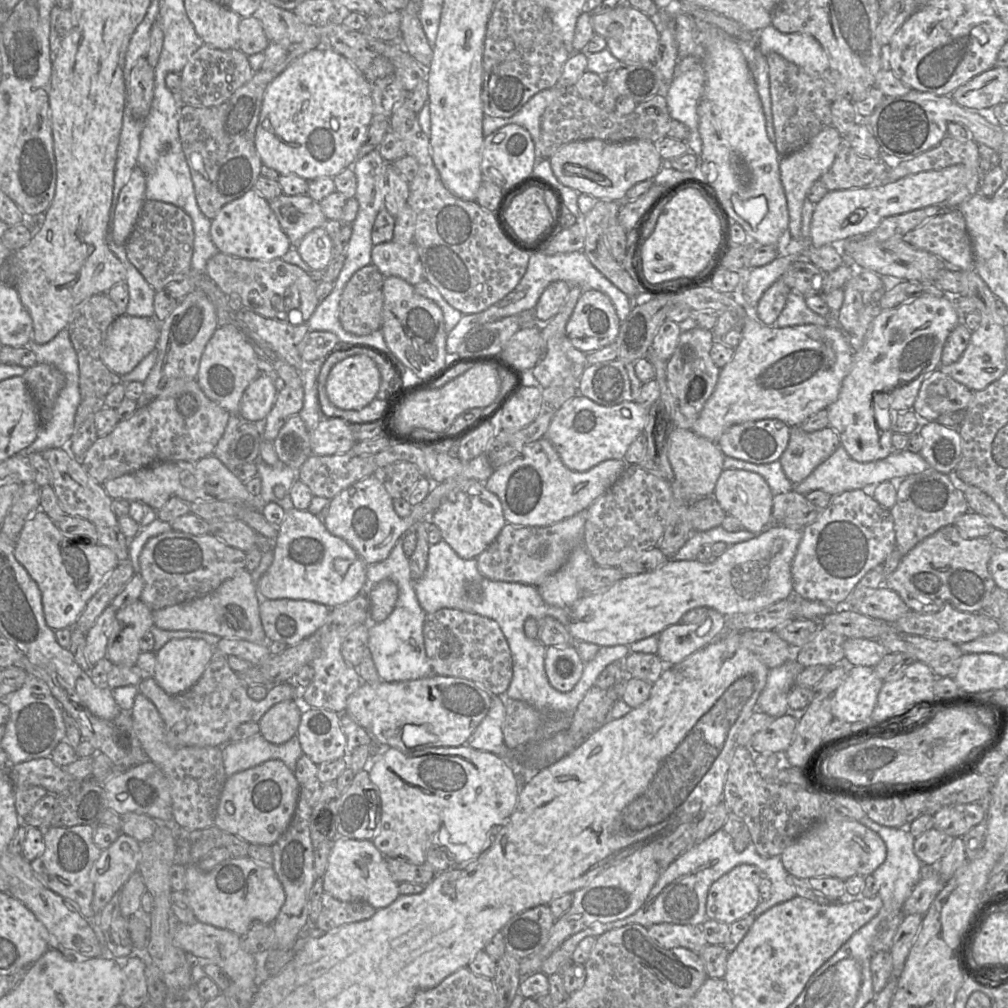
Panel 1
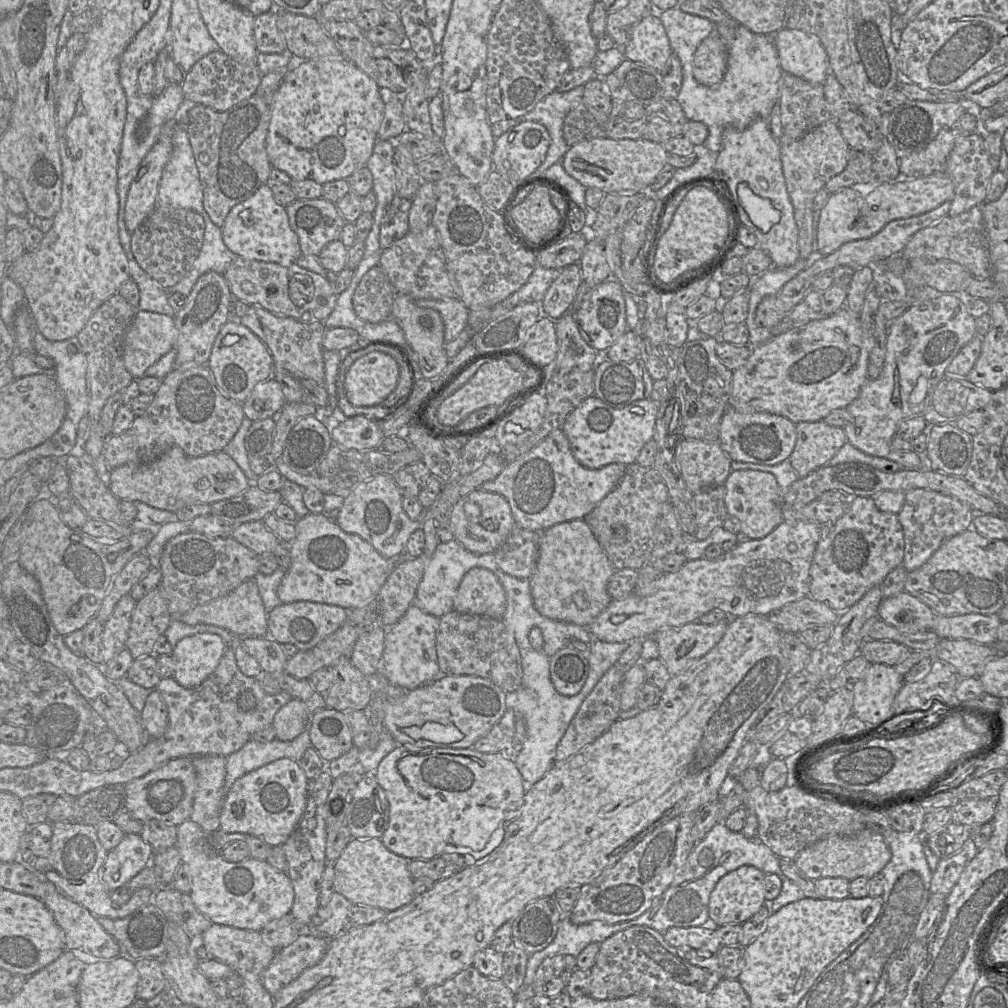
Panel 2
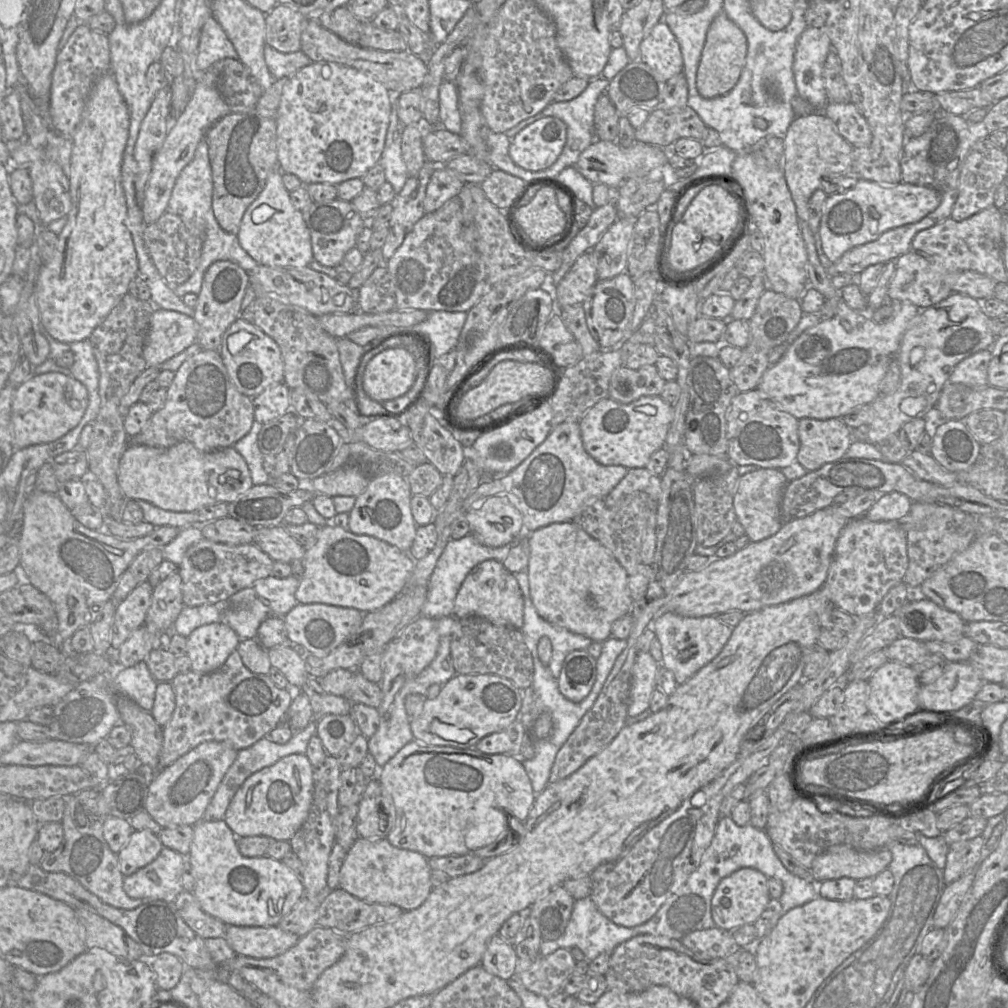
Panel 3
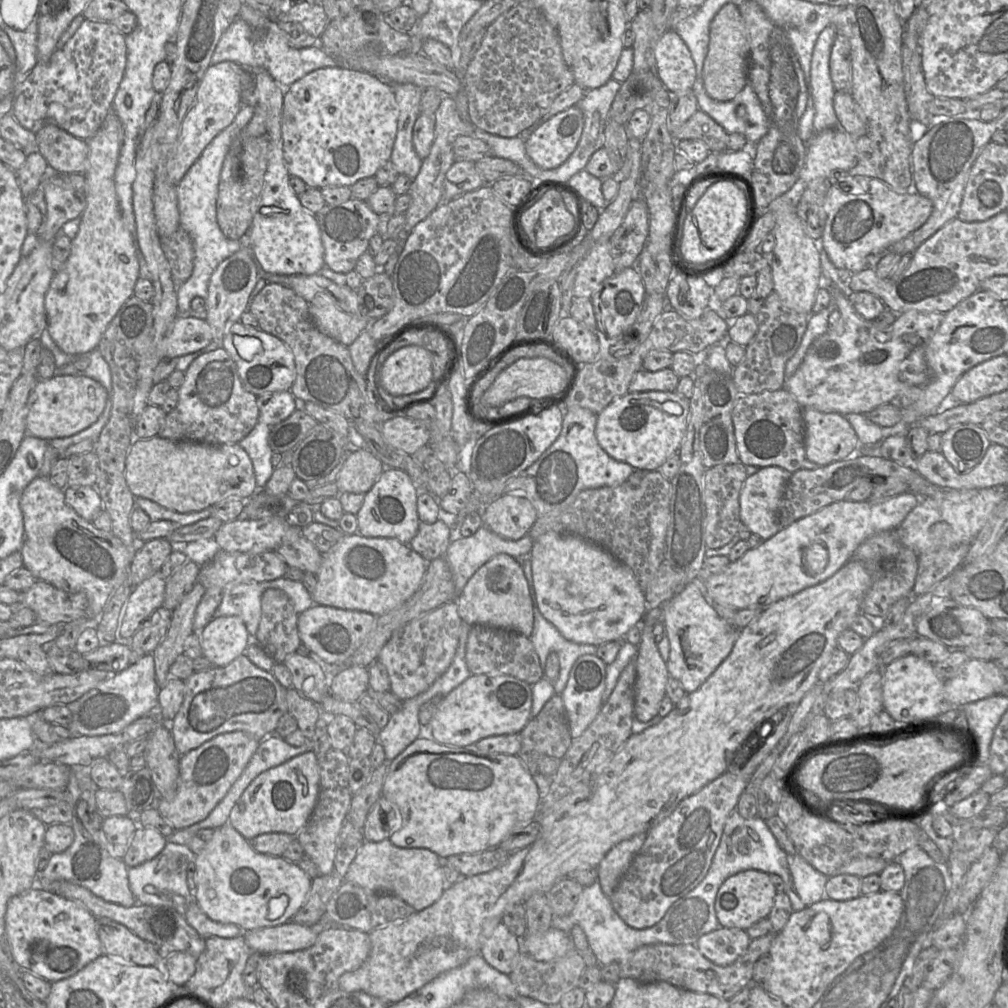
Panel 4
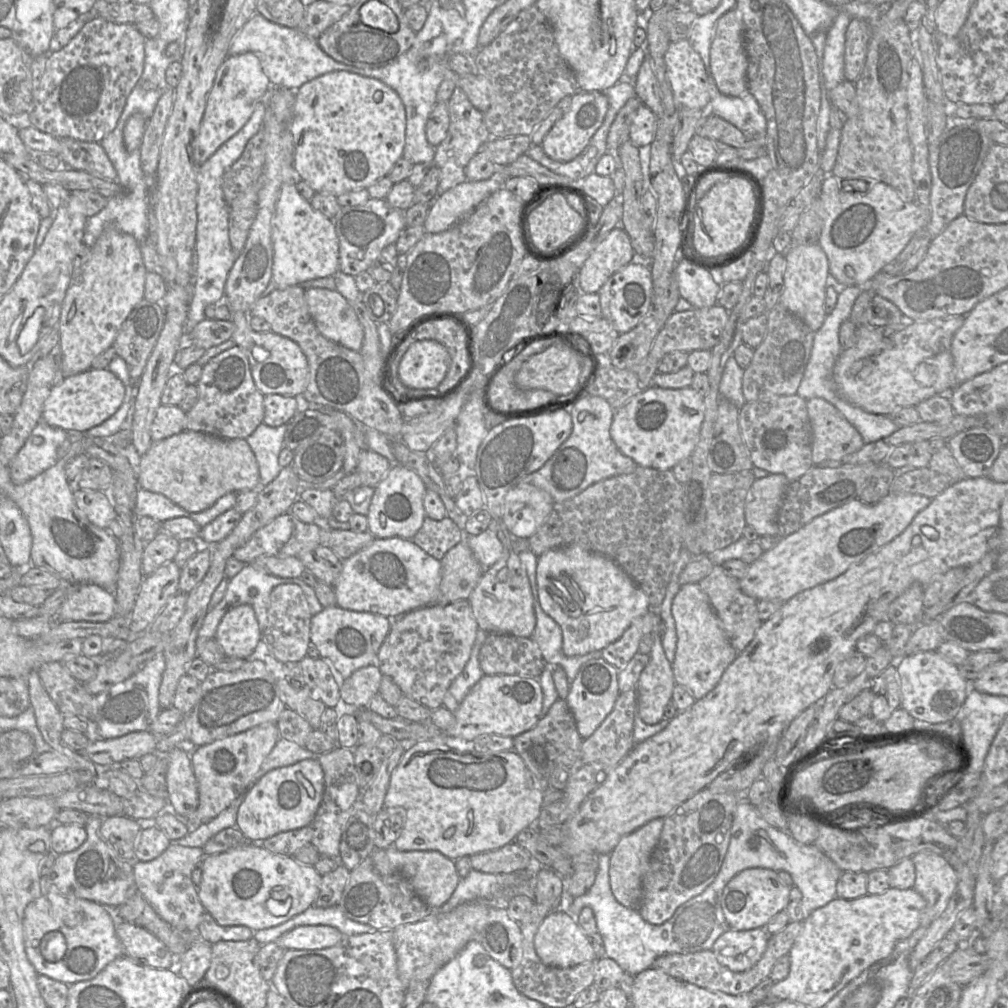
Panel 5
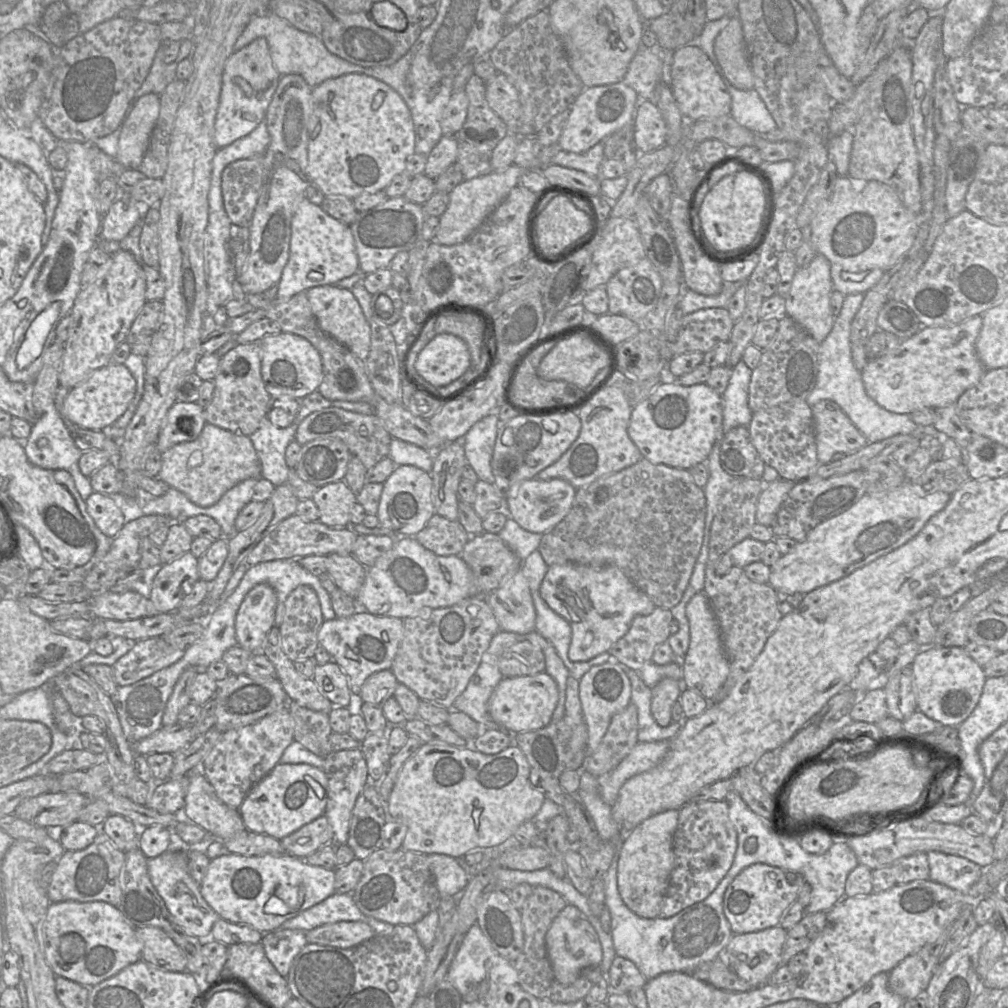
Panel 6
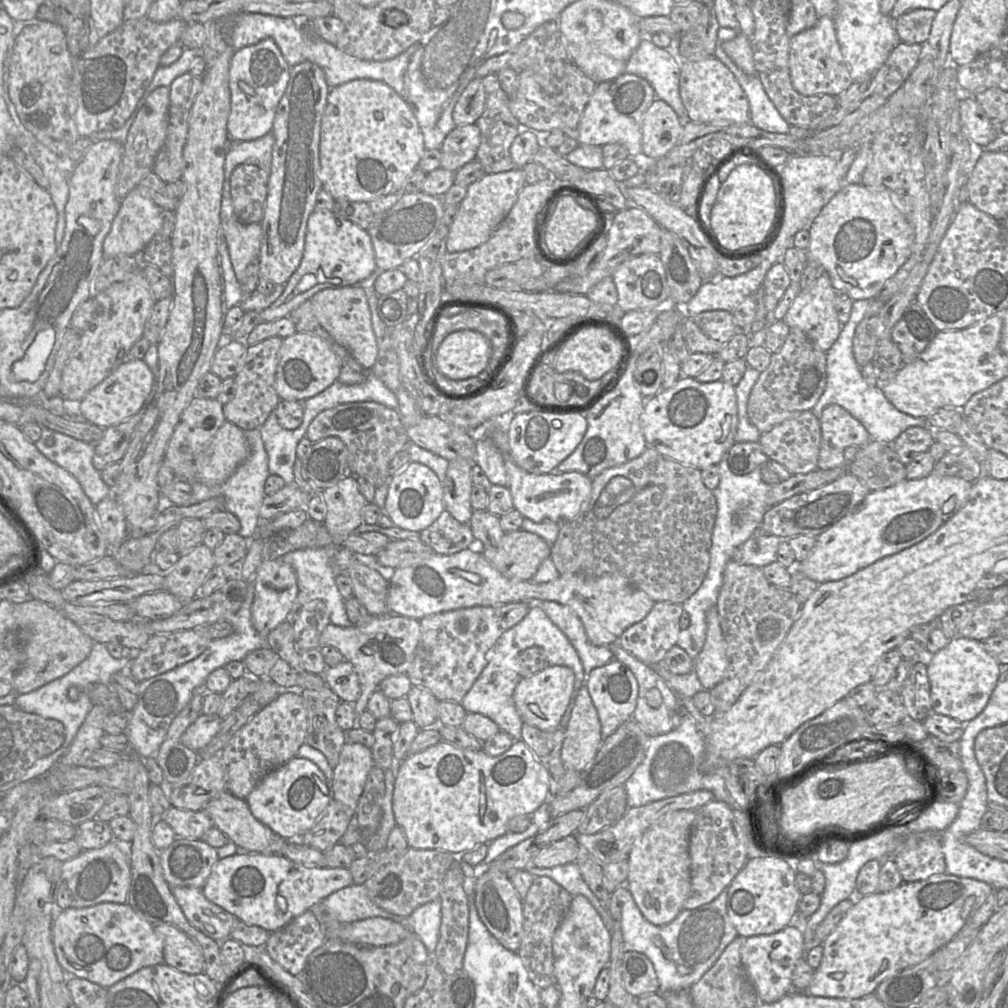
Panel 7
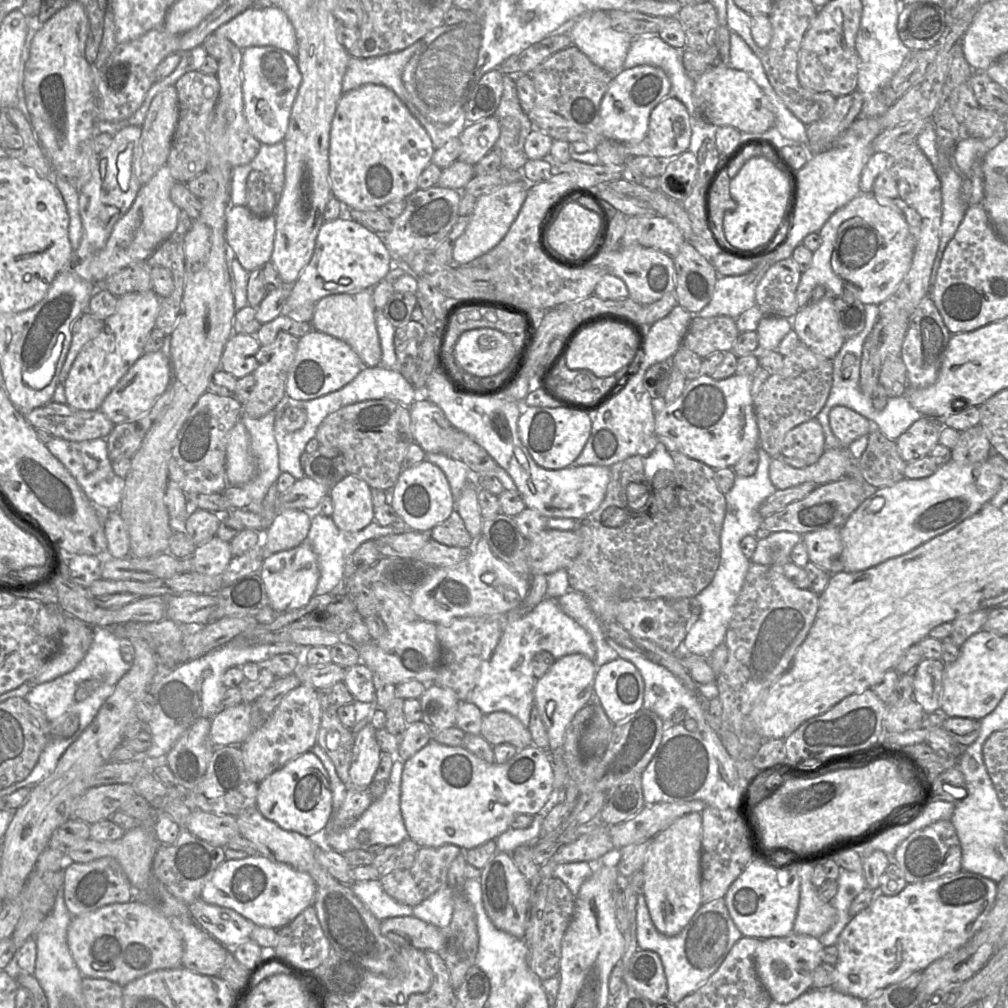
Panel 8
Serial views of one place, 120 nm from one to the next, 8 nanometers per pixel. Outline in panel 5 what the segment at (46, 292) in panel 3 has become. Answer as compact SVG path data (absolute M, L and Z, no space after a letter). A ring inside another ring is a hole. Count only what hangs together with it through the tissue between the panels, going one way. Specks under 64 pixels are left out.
M107 228L99 236L95 244L91 247L91 253L88 261L84 265L81 281L73 281L66 291L65 298L62 302L61 313L57 329L60 336L60 342L58 346L58 356L59 356L59 368L62 370L65 376L75 375L91 368L94 359L106 351L109 347L113 345L113 342L121 328L122 323L125 321L131 310L136 304L138 304L144 298L144 286L146 269L142 259L140 247L134 237L130 234L123 233L115 228Z

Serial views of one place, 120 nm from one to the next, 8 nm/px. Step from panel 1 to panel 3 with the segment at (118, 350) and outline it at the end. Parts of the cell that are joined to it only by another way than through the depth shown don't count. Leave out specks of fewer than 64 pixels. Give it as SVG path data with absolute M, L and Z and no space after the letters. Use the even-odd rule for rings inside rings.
M155 309L143 349L147 367L159 366L196 343L198 324L193 317Z

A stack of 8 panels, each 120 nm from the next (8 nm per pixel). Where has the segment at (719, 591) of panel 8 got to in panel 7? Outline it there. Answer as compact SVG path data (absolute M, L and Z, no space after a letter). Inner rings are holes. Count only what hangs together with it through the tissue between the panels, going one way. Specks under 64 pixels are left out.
M727 453L718 463L720 482L712 490L717 502L717 515L712 532L712 545L710 549L710 564L707 574L698 590L682 603L684 612L689 615L690 625L681 630L676 645L684 649L692 659L700 653L706 639L707 622L706 613L716 607L718 595L723 582L723 572L733 552L738 545L752 537L758 525L762 525L767 510L766 496L771 489L762 479L761 468L756 468L745 475L736 475L730 471L727 463Z

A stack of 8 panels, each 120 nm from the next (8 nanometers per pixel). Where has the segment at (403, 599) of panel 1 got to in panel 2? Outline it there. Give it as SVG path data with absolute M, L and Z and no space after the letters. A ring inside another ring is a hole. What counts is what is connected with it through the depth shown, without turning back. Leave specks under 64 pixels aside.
M413 603L406 613L391 627L386 628L381 670L387 680L409 691L444 676L441 673L436 652L436 632L439 617L422 611Z

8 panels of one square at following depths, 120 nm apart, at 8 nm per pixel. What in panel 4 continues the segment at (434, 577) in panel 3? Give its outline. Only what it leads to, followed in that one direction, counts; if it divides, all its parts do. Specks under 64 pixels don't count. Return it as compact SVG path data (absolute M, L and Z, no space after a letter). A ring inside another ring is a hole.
M485 525L469 537L451 541L443 557L452 573L456 596L473 574L494 556L505 553L514 558L526 558L532 547L533 540L528 534L518 540L510 540Z

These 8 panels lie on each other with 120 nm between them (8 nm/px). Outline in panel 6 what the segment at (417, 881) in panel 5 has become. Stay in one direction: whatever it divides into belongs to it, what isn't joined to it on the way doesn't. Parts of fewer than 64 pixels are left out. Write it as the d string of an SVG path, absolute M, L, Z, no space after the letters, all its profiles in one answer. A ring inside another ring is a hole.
M438 853L428 854L428 858L440 897L459 897L470 877L457 859Z

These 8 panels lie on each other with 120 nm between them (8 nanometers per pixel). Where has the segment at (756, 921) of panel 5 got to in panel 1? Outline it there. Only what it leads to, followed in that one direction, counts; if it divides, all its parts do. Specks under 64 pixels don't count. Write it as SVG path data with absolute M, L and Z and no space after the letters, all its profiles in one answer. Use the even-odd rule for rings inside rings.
M740 864L722 875L708 891L706 919L730 925L751 913L760 902L759 884L762 877L760 869L749 864Z

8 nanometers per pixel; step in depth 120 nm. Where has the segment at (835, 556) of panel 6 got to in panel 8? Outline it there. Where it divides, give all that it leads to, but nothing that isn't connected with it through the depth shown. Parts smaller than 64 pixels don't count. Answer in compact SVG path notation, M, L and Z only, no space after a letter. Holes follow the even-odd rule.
M987 460L967 465L950 461L928 477L903 478L891 486L878 488L840 527L843 571L857 572L873 567L949 531L977 513L1003 483Z

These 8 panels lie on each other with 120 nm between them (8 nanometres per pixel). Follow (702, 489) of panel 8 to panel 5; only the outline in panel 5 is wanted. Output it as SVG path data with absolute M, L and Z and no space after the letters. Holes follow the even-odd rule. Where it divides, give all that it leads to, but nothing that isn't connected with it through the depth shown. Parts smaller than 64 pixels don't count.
M637 466L632 472L628 474L622 474L601 480L587 487L584 491L576 495L575 497L565 500L561 503L555 503L554 508L545 519L540 528L528 538L528 544L530 550L538 557L546 551L568 546L571 544L579 544L593 552L605 555L613 559L633 580L634 582L645 592L649 599L651 608L658 608L661 606L665 595L667 586L670 582L670 578L674 569L674 565L677 562L680 551L683 548L682 543L682 527L683 527L683 484L680 483L674 476L671 470L657 470L653 468L646 468Z

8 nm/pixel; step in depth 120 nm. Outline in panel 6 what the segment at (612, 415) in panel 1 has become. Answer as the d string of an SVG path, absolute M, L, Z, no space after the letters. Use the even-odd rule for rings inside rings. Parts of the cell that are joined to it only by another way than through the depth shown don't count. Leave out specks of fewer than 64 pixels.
M667 377L648 398L633 407L628 435L651 463L688 470L708 459L714 444L724 435L722 422L720 394L705 383L683 386Z

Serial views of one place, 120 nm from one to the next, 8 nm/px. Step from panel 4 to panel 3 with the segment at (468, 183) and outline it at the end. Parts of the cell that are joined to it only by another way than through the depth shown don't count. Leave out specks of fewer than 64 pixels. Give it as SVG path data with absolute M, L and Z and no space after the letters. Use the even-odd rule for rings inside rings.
M436 166L426 188L423 201L424 213L431 213L457 196L464 183L445 166Z

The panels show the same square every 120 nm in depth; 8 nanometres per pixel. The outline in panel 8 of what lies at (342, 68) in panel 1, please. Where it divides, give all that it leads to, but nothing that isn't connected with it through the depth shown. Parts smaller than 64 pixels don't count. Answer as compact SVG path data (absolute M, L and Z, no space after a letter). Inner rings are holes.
M364 84L342 94L330 128L329 180L332 197L355 210L380 209L388 202L406 199L417 190L417 181L431 163L435 149L425 128L389 88Z

